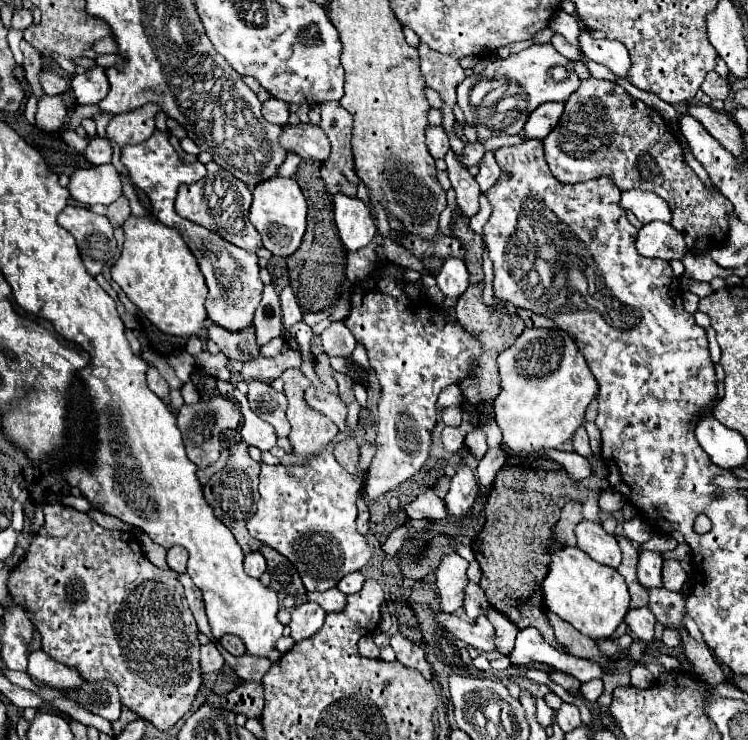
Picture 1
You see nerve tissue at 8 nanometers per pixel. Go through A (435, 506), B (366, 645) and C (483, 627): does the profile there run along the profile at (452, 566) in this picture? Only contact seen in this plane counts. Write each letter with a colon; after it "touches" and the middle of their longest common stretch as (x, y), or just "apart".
A: apart
B: apart
C: touches (449, 612)

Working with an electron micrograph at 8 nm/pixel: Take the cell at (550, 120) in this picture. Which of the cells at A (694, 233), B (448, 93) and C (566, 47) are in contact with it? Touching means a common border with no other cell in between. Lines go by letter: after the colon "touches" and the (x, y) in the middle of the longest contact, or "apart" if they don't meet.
A: touches (558, 122)
B: apart
C: apart

